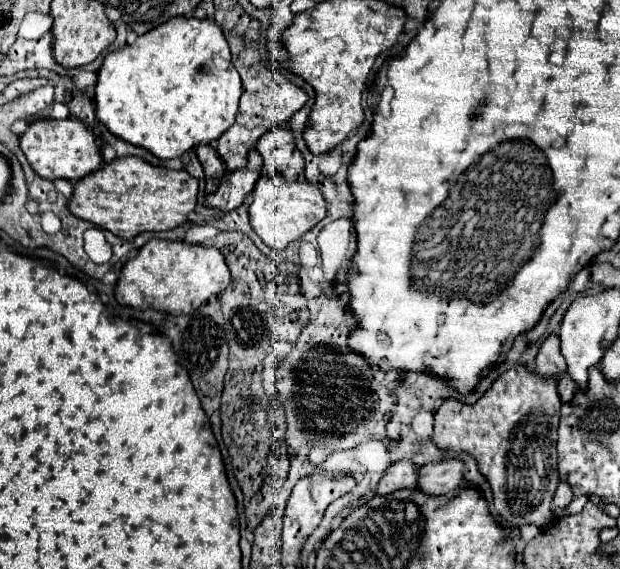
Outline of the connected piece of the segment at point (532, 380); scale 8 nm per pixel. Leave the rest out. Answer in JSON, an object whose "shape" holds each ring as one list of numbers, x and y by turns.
{"shape":[[517,365,497,377,485,395,473,403,459,403,455,397,443,399,441,407,435,411,435,427,433,427,433,443,439,449,467,451,479,461,481,473,487,477,495,497,497,513,511,527,523,525,545,525,551,519,551,499,559,485,559,471,555,467,555,439,559,427,559,411,561,397,557,389,555,377,541,377,539,373,527,369,525,365]]}

